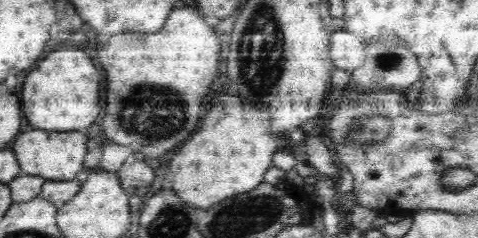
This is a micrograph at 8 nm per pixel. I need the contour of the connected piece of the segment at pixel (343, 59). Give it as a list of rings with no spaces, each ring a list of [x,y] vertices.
[[[347,29],[332,31],[330,36],[330,57],[336,68],[353,71],[359,68],[367,53],[366,40]]]

